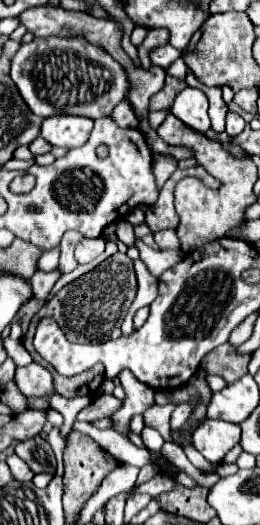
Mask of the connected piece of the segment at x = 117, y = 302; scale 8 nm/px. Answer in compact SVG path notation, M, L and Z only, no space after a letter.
M116 252L92 272L66 284L58 294L52 296L52 300L48 300L38 310L38 314L40 318L44 316L56 318L58 326L64 328L66 334L82 336L82 342L98 342L100 338L118 338L122 334L120 326L136 296L136 288L138 286L132 260L126 254Z

